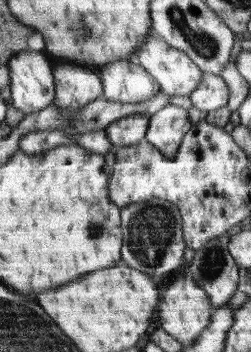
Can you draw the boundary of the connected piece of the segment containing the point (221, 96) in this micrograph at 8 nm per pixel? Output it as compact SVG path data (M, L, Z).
M204 73L202 83L190 95L192 105L209 114L211 111L220 111L226 108L230 101L230 89L222 77L216 74Z

